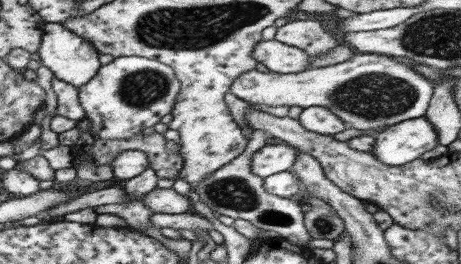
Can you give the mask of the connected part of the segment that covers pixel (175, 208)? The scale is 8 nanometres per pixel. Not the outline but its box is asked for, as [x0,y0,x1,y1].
[140,187,192,215]

